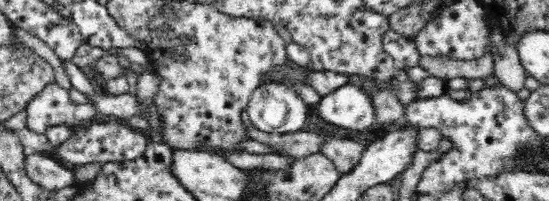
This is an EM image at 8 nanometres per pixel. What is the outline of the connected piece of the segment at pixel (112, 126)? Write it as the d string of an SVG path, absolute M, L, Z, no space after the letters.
M90 122L86 127L78 128L71 138L56 148L54 154L68 164L79 166L87 163L130 162L144 155L149 144L144 135L116 122Z

